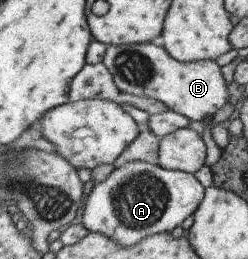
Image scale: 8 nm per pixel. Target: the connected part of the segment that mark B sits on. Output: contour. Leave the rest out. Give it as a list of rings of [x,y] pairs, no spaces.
[[[158,42],[107,45],[101,63],[113,77],[114,86],[120,94],[159,100],[170,111],[188,120],[202,120],[208,114],[212,116],[228,98],[227,84],[214,61],[177,61]]]

